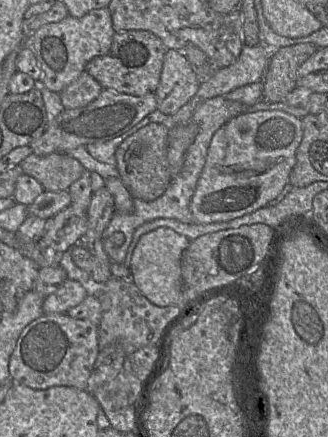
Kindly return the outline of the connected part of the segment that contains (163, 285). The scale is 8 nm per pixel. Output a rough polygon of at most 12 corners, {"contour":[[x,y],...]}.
{"contour":[[168,227],[141,236],[131,280],[154,305],[184,301],[188,238]]}

